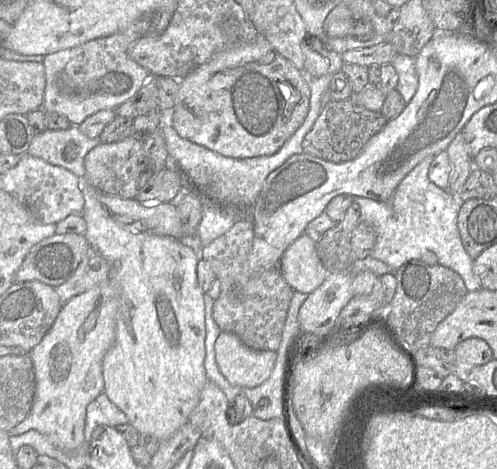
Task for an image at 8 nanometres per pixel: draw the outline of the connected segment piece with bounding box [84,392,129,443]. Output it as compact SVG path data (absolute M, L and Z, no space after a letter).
M103 392L90 402L86 408L85 442L90 442L92 433L98 426L116 428L118 425L127 423L129 423L127 416Z

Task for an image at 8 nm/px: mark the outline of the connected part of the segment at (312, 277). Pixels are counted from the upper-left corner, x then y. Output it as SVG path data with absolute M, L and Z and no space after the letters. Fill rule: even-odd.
M306 233L286 249L278 270L294 291L305 294L316 290L328 275L318 256L315 240Z

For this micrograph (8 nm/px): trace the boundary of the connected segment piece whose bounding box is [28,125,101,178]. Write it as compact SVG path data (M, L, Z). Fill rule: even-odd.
M72 125L65 130L47 129L35 135L28 154L63 167L80 178L85 175L85 156L100 143L100 136L89 138L80 131L79 126Z

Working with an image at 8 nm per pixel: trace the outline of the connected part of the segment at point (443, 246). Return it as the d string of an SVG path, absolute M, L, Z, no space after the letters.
M426 157L410 171L388 201L353 196L361 208L360 223L372 226L377 235L371 256L396 271L411 260L421 260L426 251L431 251L436 254L440 265L462 277L467 291L480 290L481 283L473 273L474 260L464 249L458 229L460 202L448 189L439 188L429 179L433 158Z

